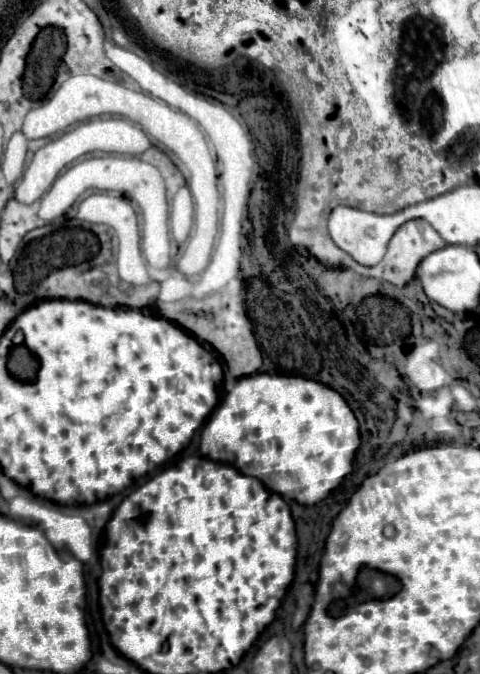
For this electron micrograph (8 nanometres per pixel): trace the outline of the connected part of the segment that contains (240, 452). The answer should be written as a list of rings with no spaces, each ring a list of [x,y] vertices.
[[[269,373],[241,377],[201,431],[203,457],[227,463],[301,505],[319,503],[351,473],[357,447],[359,423],[337,391],[311,379]]]

